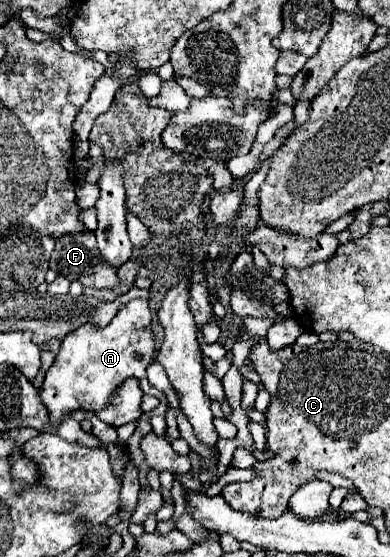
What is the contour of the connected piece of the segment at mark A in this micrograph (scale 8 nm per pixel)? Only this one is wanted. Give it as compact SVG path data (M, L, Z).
M133 299L129 305L123 305L105 329L83 325L69 333L61 341L59 353L47 369L39 392L41 401L49 409L51 423L61 423L73 411L97 413L105 409L119 385L129 377L145 377L145 367L153 361L153 353L155 341L151 333L151 309L145 299Z

